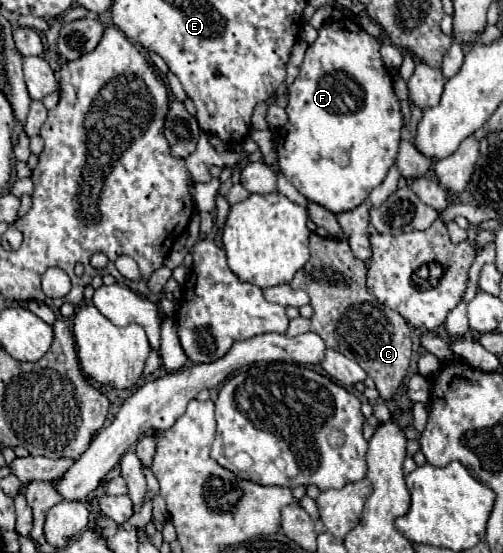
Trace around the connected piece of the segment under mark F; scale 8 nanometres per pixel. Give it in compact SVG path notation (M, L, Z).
M341 20L341 22L335 22L335 24L325 24L319 28L319 38L307 48L305 52L305 60L301 64L301 70L299 70L299 76L295 78L295 82L289 86L289 104L287 104L287 114L289 114L289 120L287 124L279 130L279 142L277 142L277 154L279 154L279 166L281 166L281 172L285 174L285 178L311 202L339 214L339 212L347 212L351 208L357 208L361 202L367 200L369 192L379 186L385 176L387 176L387 170L395 164L395 156L397 156L397 148L399 148L399 136L401 136L401 128L403 128L403 114L401 114L401 108L399 108L399 98L395 96L393 92L393 84L391 84L391 76L381 60L381 54L379 54L379 42L369 36L365 30L359 28L357 22L353 20Z

